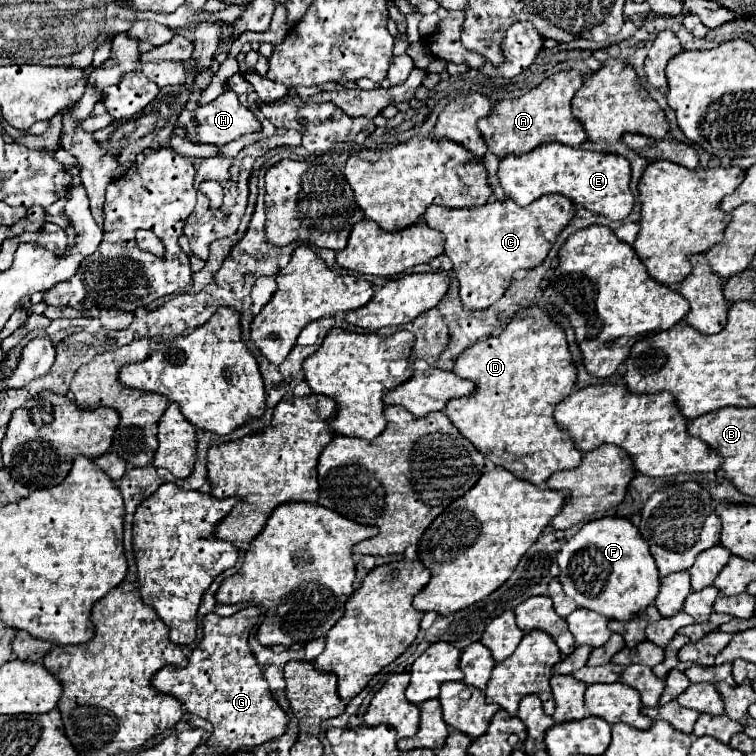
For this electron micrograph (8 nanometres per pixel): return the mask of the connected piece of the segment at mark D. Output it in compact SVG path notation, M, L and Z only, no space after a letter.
M527 307L517 311L497 337L487 337L467 347L455 359L453 373L475 381L477 389L467 397L451 399L445 407L445 415L459 429L459 433L463 433L463 437L467 437L487 457L487 461L515 473L533 485L543 485L555 471L573 469L581 463L581 453L575 449L573 441L557 429L553 419L555 405L571 393L571 387L575 387L575 367L563 329L555 325L541 307Z

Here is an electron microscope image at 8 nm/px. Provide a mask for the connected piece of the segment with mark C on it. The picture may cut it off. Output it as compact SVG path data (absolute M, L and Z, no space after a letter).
M545 195L531 205L515 205L511 199L503 201L487 201L481 207L467 207L467 209L449 209L439 205L429 205L423 213L423 221L445 235L445 255L453 261L453 273L459 281L459 297L463 307L467 309L487 309L493 305L509 287L513 273L519 269L533 269L537 267L549 253L555 243L557 233L571 221L573 217L573 203L563 195Z

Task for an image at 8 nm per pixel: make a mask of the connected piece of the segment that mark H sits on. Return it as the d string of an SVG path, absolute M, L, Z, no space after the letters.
M226 90L221 93L219 97L211 101L209 105L199 105L195 111L183 111L179 115L179 121L177 121L177 127L175 127L175 135L179 137L185 137L193 143L211 143L215 147L221 147L221 145L227 145L239 137L245 137L245 135L251 135L251 133L259 133L261 131L261 123L259 119L239 103L237 99L237 93Z

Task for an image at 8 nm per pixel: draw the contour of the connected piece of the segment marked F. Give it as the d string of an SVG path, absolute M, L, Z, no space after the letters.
M601 517L585 523L575 537L571 537L561 551L557 553L559 563L559 581L567 597L571 597L579 607L597 611L609 619L629 621L631 617L643 613L647 605L651 605L659 593L659 571L655 569L655 559L649 553L647 541L643 541L639 529L623 517Z

